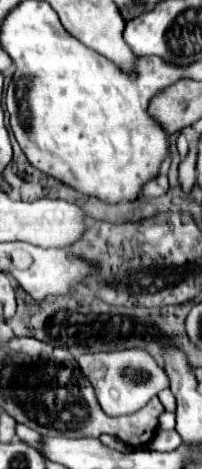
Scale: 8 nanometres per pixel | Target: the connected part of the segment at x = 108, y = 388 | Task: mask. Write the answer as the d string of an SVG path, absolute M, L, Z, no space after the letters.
M129 348L129 350L119 350L119 352L97 352L97 354L83 354L77 358L83 374L89 378L97 392L97 400L101 408L109 416L127 416L131 412L137 412L157 396L161 390L169 386L169 378L165 370L147 356L141 348Z

